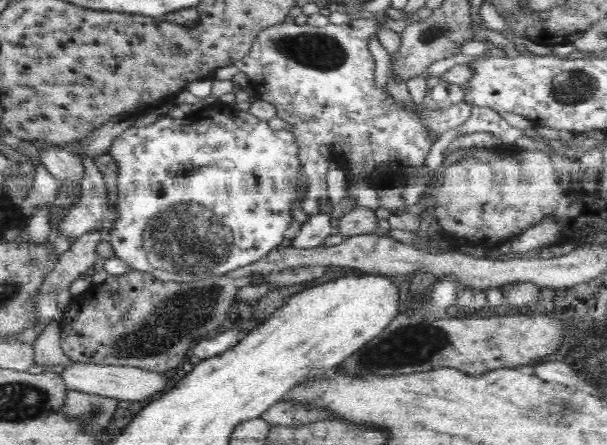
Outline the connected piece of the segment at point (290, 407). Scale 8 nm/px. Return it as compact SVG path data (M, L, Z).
M282 401L268 407L261 417L272 426L296 427L326 420L326 412L306 412L306 408L298 408L298 404L282 404Z

